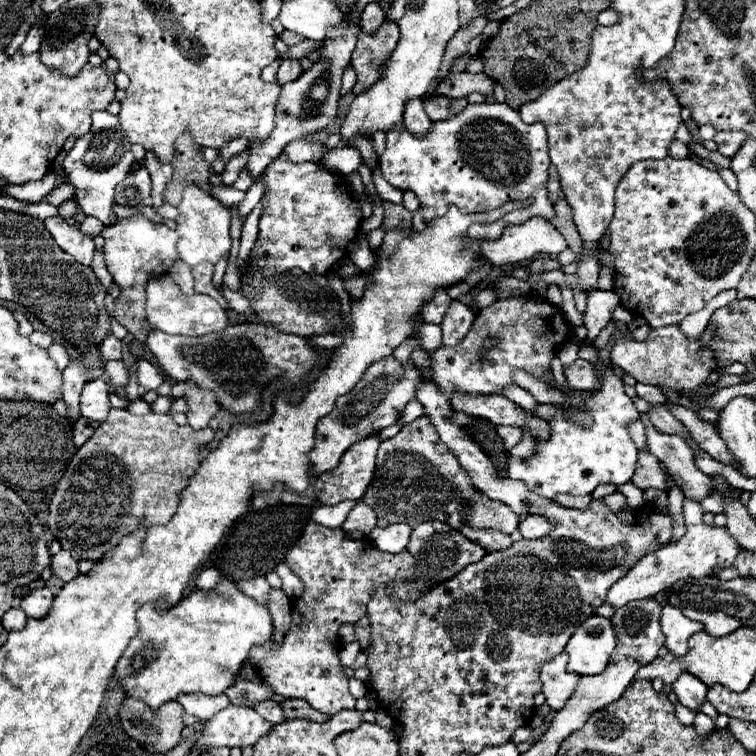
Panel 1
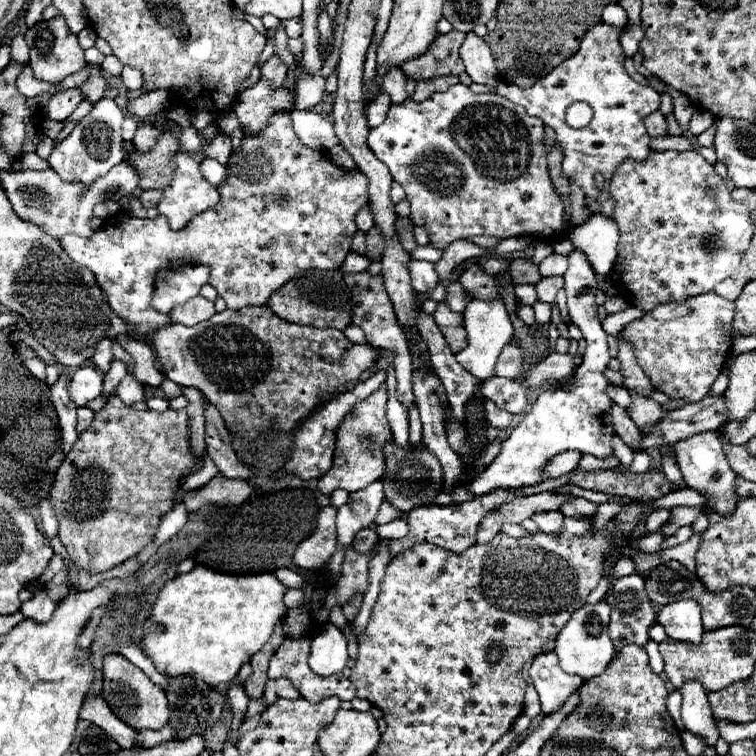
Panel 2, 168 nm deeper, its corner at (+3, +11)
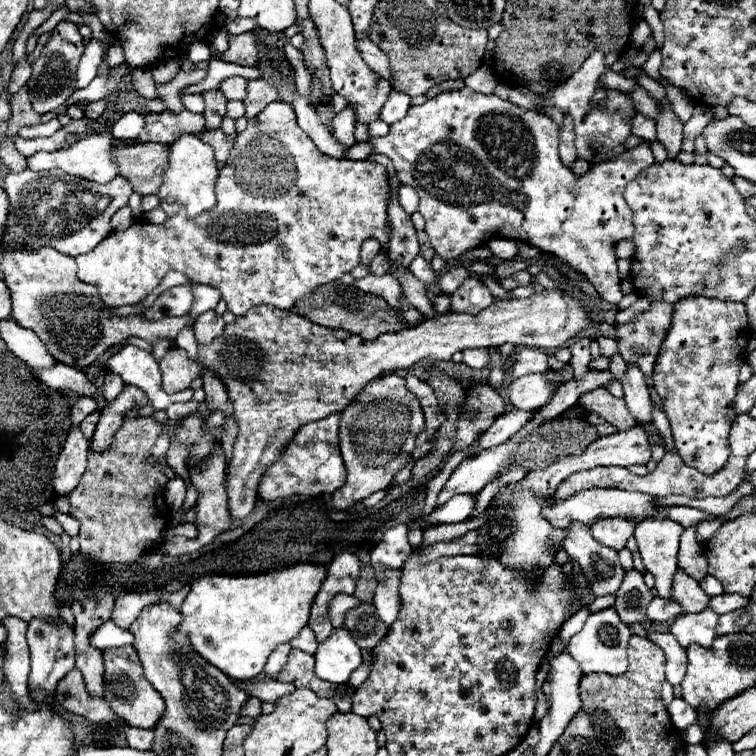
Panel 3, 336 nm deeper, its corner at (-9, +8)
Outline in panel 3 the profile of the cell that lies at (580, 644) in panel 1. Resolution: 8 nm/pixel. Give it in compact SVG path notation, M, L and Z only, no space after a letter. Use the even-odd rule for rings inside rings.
M606 608L588 616L584 628L572 636L568 644L568 654L580 664L584 674L590 674L590 672L622 674L628 666L626 646L628 646L630 636L632 636L630 628L618 618L618 612L614 608Z

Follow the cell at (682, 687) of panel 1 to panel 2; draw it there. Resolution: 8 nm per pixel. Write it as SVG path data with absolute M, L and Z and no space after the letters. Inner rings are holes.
M686 681L680 689L682 693L682 721L684 727L706 739L708 745L716 745L718 729L714 725L714 715L700 681Z

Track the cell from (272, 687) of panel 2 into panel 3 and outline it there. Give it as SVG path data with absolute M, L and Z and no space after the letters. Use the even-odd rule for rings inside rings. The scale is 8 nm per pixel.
M232 680L232 684L238 684L238 688L244 690L248 696L254 696L258 700L268 700L268 702L276 702L278 698L282 698L294 690L292 684L284 684L278 680L260 680L254 684L250 684L250 682L240 684L240 682Z

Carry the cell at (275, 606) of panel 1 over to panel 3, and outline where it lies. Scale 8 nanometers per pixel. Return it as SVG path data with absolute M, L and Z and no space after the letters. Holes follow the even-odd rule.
M248 698L246 704L244 704L244 708L240 708L240 716L250 716L250 718L260 716L260 712L262 712L260 704L262 704L262 702L260 702L258 698Z

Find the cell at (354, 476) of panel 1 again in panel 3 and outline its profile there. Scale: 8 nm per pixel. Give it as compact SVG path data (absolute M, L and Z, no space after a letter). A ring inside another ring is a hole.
M386 374L372 380L350 406L340 412L340 452L348 470L346 484L334 492L336 510L350 510L376 490L386 490L392 478L402 470L416 446L416 436L424 430L424 414L420 402L408 392L406 382L398 374Z

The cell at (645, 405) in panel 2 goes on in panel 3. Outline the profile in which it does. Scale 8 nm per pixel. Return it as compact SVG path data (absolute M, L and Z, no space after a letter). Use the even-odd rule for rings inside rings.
M628 364L626 374L620 380L620 384L624 386L624 400L632 416L638 422L650 422L652 398L650 398L648 386L644 382L644 374L640 372L640 368L636 368L636 364Z

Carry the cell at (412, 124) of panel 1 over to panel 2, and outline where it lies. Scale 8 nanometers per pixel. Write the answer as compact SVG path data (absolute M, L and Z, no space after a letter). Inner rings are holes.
M392 69L386 77L384 77L384 83L382 83L382 89L392 97L392 103L404 103L408 99L408 93L406 93L406 79L404 79L404 73L400 69Z

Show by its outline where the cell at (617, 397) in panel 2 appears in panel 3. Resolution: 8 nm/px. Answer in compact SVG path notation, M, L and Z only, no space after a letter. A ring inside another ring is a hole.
M614 354L614 356L610 356L610 372L620 380L622 378L622 374L626 372L626 362L624 362L624 358L620 356L620 354Z

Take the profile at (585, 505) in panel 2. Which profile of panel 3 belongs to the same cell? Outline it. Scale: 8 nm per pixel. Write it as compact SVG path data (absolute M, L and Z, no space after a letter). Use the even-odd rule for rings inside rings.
M602 518L596 524L592 524L590 532L602 546L608 546L608 548L614 548L620 552L626 546L628 538L634 534L636 524L638 522L634 522L634 520Z

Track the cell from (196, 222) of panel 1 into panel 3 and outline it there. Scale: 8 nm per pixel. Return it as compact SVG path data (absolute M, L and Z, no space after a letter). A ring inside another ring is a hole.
M182 134L178 136L172 144L168 144L168 168L164 172L164 182L158 190L160 196L160 206L162 210L172 216L178 212L178 206L186 206L188 216L198 216L204 210L212 210L216 206L216 196L214 196L214 184L218 176L216 160L212 146L204 144L196 134Z

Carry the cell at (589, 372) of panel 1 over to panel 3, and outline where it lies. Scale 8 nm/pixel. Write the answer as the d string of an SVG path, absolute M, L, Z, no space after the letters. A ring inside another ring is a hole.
M528 374L508 386L508 398L514 408L536 410L544 406L554 394L552 384L542 374Z

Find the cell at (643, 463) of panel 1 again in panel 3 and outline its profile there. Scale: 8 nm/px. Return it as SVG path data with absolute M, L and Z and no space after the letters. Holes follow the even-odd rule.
M596 388L592 392L586 392L580 396L578 404L586 410L586 414L598 414L608 424L612 424L618 430L628 430L636 426L634 416L628 412L622 398L614 398L606 388Z

